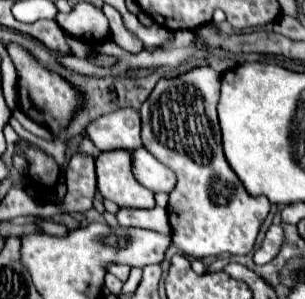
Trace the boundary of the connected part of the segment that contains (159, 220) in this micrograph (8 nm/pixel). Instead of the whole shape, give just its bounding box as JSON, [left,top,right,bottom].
[116,207,172,235]

